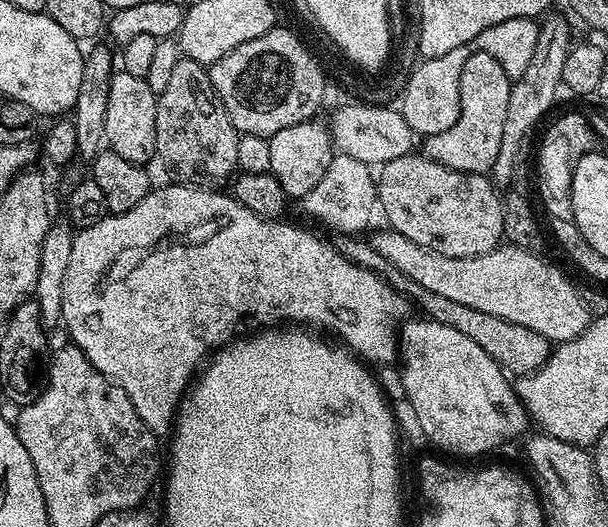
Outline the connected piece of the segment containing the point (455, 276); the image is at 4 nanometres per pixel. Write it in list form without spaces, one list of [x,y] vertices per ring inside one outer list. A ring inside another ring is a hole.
[[[382,227],[371,244],[383,259],[387,259],[390,269],[398,269],[407,279],[415,279],[419,287],[427,287],[427,291],[435,291],[435,295],[443,295],[447,299],[455,299],[455,303],[463,303],[463,307],[471,307],[475,311],[483,311],[487,315],[499,315],[511,323],[519,323],[519,327],[531,327],[531,331],[539,331],[550,343],[570,341],[579,336],[591,320],[591,312],[585,306],[583,298],[577,294],[577,289],[552,265],[544,261],[532,249],[520,249],[508,243],[491,250],[487,255],[474,257],[448,257],[433,253],[430,249],[419,247],[419,243],[411,243],[407,235],[399,235],[399,231]]]

